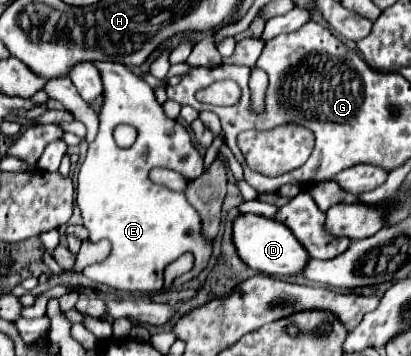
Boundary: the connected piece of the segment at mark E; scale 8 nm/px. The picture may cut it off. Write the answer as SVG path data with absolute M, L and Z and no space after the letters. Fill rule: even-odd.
M120 63L94 65L102 73L104 105L100 109L100 131L90 143L78 171L76 203L90 231L88 239L92 243L108 239L112 251L104 261L86 267L84 277L94 285L108 285L120 291L154 293L162 289L164 267L190 251L194 255L194 269L176 279L174 287L180 287L206 269L212 255L212 239L204 235L202 219L198 211L188 205L186 197L152 183L148 173L154 167L166 167L194 179L204 171L204 157L194 147L186 125L164 113L162 105L156 101L154 89L146 81ZM120 123L128 123L138 131L136 143L128 149L118 147L112 137L114 127Z

